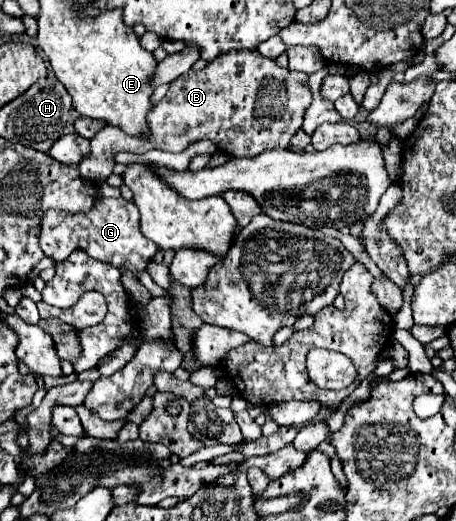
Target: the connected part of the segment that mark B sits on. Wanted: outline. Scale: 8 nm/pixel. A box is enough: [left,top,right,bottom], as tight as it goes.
[78,49,312,183]

